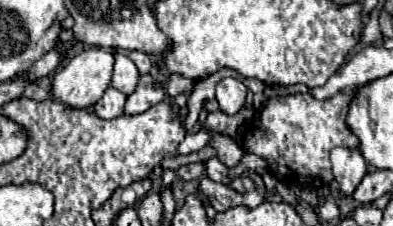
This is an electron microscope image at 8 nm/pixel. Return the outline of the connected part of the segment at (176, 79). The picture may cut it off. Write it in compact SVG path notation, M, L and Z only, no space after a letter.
M172 74L169 77L167 84L167 93L169 94L169 96L174 98L184 93L185 91L192 90L193 86L194 81L192 81L191 79Z

